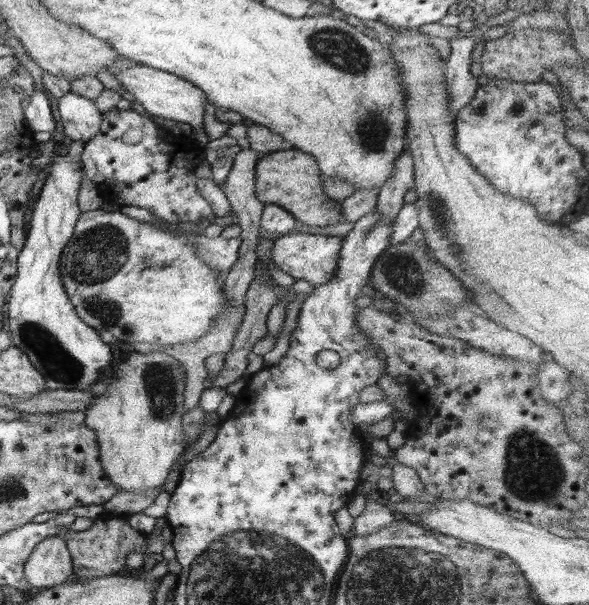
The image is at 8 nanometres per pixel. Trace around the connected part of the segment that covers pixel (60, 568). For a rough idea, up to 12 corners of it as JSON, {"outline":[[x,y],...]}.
{"outline":[[64,536],[44,539],[26,560],[32,588],[67,584],[72,556]]}

